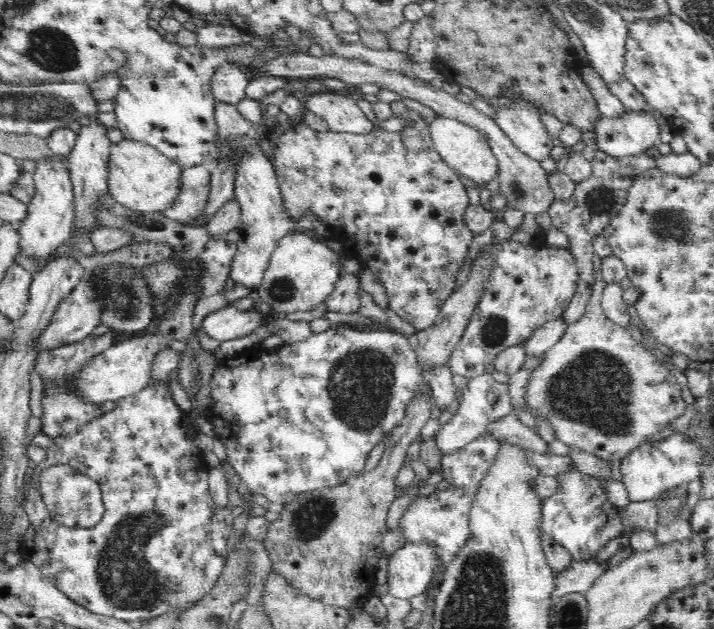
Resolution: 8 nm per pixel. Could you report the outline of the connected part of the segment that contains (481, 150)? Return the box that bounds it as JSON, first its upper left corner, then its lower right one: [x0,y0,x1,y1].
[427,115,497,184]

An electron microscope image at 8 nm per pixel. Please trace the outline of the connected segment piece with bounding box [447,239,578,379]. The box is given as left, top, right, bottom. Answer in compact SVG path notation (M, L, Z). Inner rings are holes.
M534 239L533 243L527 245L512 240L498 243L495 250L497 250L497 257L488 288L447 363L456 376L472 379L486 373L486 365L494 364L496 356L504 351L504 348L527 341L542 324L562 316L576 292L578 269L574 257L567 248L550 247L544 241Z

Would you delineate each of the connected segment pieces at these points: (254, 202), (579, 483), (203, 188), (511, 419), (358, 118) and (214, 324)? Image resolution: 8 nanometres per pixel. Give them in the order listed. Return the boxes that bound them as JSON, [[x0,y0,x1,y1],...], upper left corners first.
[[230,145,302,290],[542,470,625,562],[162,166,210,226],[488,414,550,453],[304,92,377,134],[195,304,264,342]]

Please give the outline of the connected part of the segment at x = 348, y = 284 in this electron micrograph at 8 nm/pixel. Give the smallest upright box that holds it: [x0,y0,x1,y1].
[324,271,361,314]

